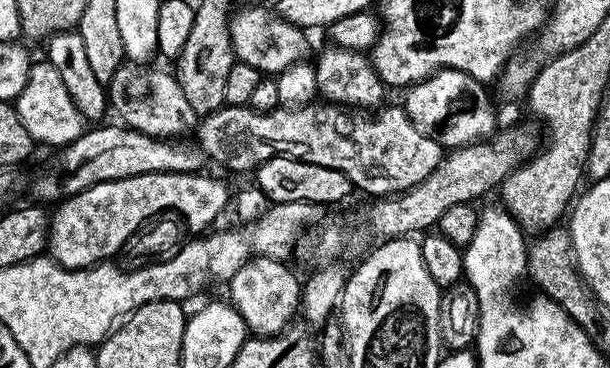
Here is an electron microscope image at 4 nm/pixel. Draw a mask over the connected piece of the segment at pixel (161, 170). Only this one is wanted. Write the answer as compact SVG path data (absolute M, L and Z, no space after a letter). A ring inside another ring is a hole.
M314 100L303 106L292 108L278 108L275 110L254 110L252 106L223 105L220 110L211 111L198 121L195 127L197 146L189 140L170 140L168 138L154 138L151 134L144 134L138 130L131 130L124 124L105 126L97 124L86 129L71 144L60 147L57 162L53 162L33 182L34 199L42 203L56 203L67 199L72 194L83 192L95 184L103 184L111 180L123 180L131 176L144 174L191 174L202 169L205 154L213 162L226 166L229 170L256 171L267 160L272 158L294 158L311 164L323 164L323 168L335 168L343 172L353 181L358 191L362 190L369 196L388 196L400 194L402 190L409 190L419 184L441 163L443 147L435 138L425 134L409 119L404 105L382 105L372 113L352 106L340 106L336 102Z

